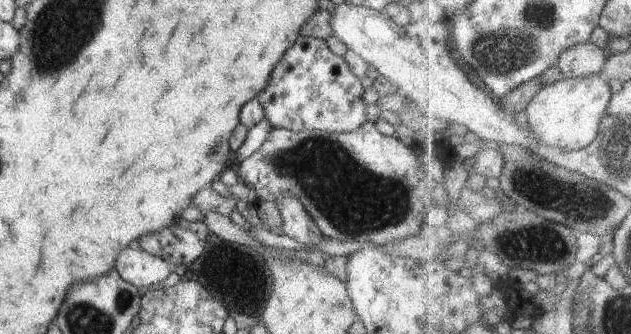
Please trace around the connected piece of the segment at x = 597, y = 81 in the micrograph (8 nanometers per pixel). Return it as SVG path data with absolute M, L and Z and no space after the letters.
M601 75L565 79L545 87L528 106L532 134L538 141L568 152L580 151L599 138L603 119L609 114L614 92Z

